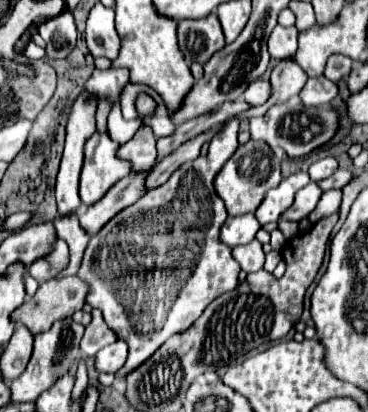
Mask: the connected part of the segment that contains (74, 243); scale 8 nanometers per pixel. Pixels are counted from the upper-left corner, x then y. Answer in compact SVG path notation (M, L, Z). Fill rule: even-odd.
M60 217L56 219L56 231L58 231L58 237L64 239L70 247L70 265L64 273L60 273L60 277L66 277L68 273L76 275L78 269L80 269L80 263L82 263L82 255L84 255L84 249L88 245L88 233L80 227L78 223L78 217Z

